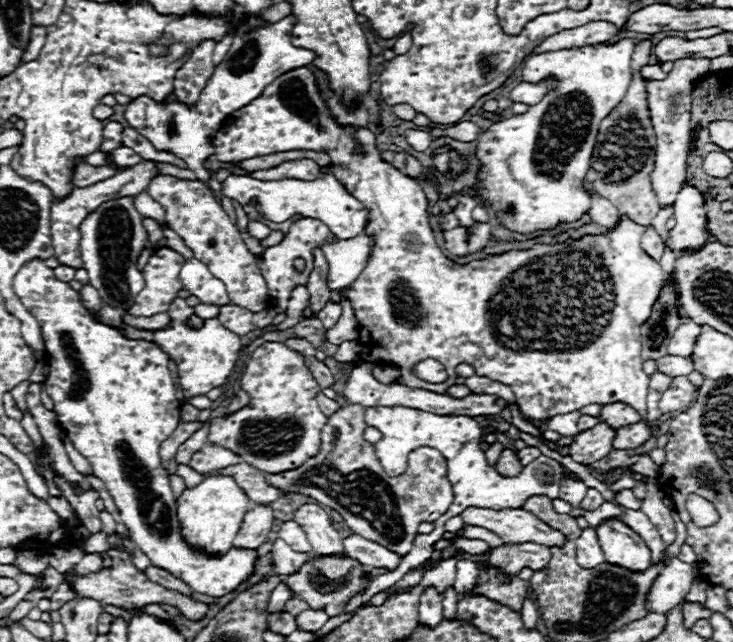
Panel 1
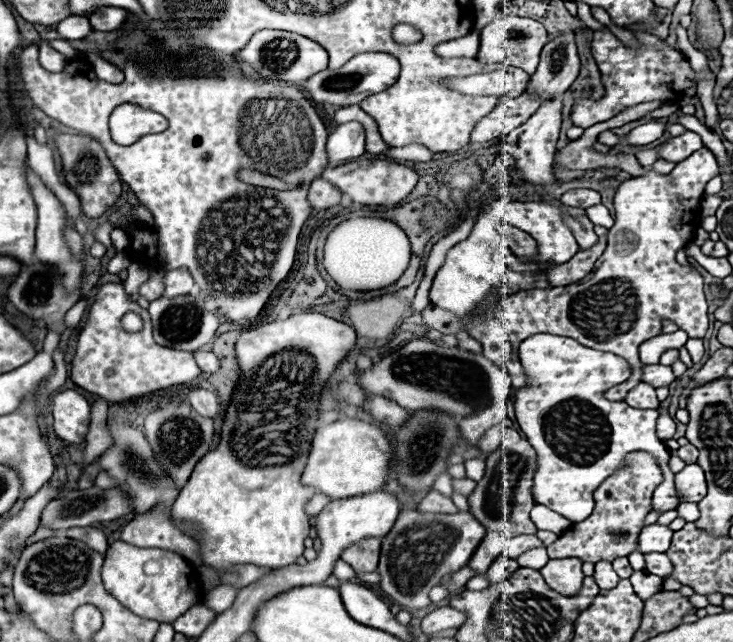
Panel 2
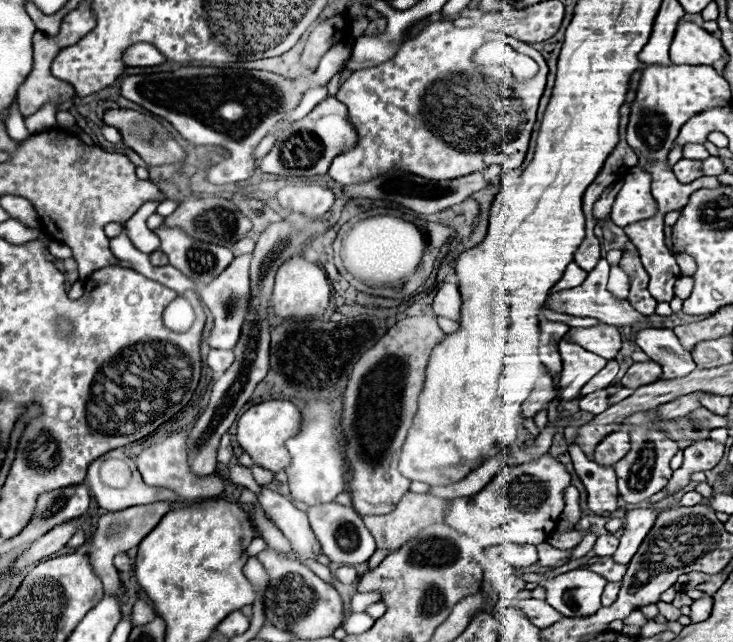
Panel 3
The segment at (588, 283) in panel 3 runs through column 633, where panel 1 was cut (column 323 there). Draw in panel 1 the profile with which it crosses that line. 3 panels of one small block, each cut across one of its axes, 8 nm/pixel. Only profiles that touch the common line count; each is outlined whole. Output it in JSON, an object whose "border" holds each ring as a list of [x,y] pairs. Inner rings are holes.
{"border":[[[328,302],[318,314],[316,314],[316,318],[320,318],[322,320],[322,324],[324,324],[324,328],[332,328],[336,322],[338,322],[338,318],[340,318],[340,312],[342,312],[342,308],[340,308],[340,304],[334,304],[334,302]]]}

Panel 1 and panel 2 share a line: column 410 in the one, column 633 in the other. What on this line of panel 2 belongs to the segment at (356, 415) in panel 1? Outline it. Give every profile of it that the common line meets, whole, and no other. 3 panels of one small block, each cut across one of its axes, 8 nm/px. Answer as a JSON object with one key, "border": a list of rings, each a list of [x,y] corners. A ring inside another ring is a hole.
{"border":[[[633,452],[625,457],[625,466],[618,468],[618,472],[614,472],[612,476],[608,476],[596,490],[594,490],[594,500],[596,500],[596,508],[594,512],[578,522],[578,524],[572,524],[554,544],[548,546],[548,556],[552,560],[558,560],[558,558],[566,558],[566,556],[574,556],[582,562],[600,562],[600,560],[614,560],[618,556],[628,556],[632,550],[638,548],[638,536],[640,536],[640,530],[642,530],[642,522],[646,518],[646,514],[652,510],[652,494],[654,488],[662,482],[662,473],[657,465],[656,460],[645,452]]]}

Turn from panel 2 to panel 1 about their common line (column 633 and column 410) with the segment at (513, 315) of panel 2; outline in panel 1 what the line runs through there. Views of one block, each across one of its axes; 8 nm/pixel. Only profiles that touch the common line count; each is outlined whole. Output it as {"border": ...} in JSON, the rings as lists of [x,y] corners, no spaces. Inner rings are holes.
{"border":[[[308,68],[290,70],[274,80],[252,104],[228,116],[216,136],[214,154],[220,162],[238,162],[280,150],[320,148],[332,156],[330,172],[352,196],[368,204],[372,216],[366,234],[374,234],[376,246],[368,266],[348,292],[358,318],[356,342],[360,346],[360,360],[394,366],[400,370],[398,384],[436,394],[444,394],[454,384],[454,368],[458,364],[472,364],[476,376],[486,376],[512,388],[520,404],[520,416],[534,428],[540,428],[552,416],[580,410],[586,404],[622,402],[632,406],[642,418],[646,416],[648,376],[642,370],[640,358],[640,326],[650,318],[652,304],[660,296],[664,270],[640,248],[642,234],[646,232],[644,226],[622,218],[622,224],[606,236],[584,236],[582,240],[568,240],[558,246],[536,244],[532,250],[512,250],[458,266],[442,254],[435,242],[426,210],[428,202],[420,184],[382,160],[376,138],[368,128],[350,130],[332,120],[316,88],[314,74]],[[356,144],[361,145],[360,154],[354,154]],[[424,358],[440,360],[446,366],[448,380],[444,384],[428,384],[414,376],[412,368],[416,360]]]}

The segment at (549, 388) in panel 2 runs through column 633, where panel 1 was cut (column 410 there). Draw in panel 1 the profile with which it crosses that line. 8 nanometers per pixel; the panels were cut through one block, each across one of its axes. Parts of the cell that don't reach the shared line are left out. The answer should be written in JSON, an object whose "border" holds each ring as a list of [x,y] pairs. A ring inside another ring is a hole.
{"border":[[[388,406],[388,408],[366,408],[364,412],[364,422],[366,426],[372,426],[380,430],[382,438],[374,444],[376,458],[380,460],[384,472],[388,476],[398,476],[408,468],[408,454],[416,448],[430,446],[436,448],[448,464],[448,480],[452,484],[454,492],[454,502],[450,504],[448,512],[436,520],[434,528],[442,532],[446,520],[452,516],[460,516],[466,508],[492,508],[492,510],[504,510],[504,508],[522,508],[522,504],[530,496],[548,496],[548,498],[558,498],[560,490],[560,480],[564,478],[564,468],[560,462],[540,456],[532,464],[528,464],[518,476],[500,476],[486,460],[484,450],[480,448],[482,444],[482,428],[478,422],[470,416],[454,416],[454,414],[430,414],[424,410],[416,408],[406,408],[406,406]]]}

